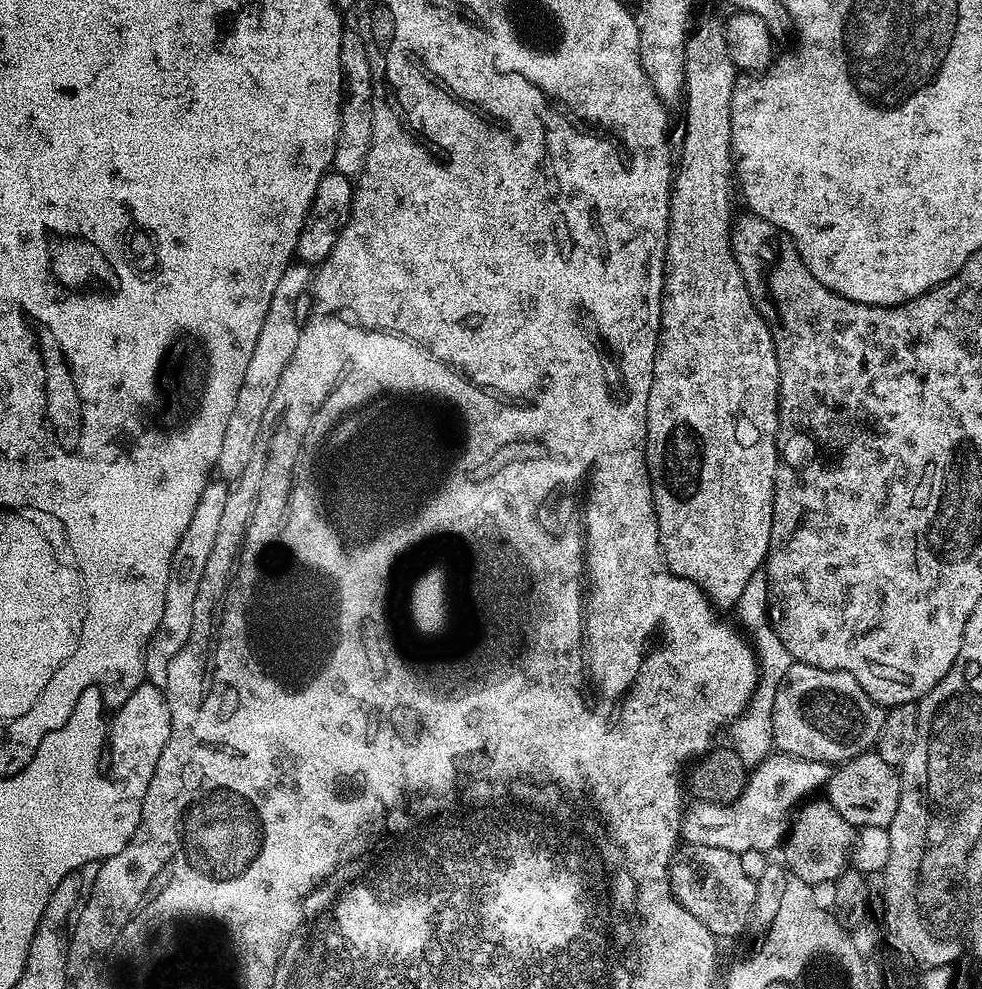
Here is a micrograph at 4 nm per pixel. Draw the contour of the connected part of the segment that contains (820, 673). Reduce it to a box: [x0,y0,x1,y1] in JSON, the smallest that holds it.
[772,662,885,766]

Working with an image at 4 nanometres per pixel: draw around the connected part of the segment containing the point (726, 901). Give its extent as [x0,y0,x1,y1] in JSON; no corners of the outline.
[669,844,756,938]

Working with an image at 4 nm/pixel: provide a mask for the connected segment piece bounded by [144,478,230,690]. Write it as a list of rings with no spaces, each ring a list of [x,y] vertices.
[[[219,478],[209,479],[207,486],[202,490],[202,498],[198,498],[198,506],[194,510],[194,518],[190,518],[190,526],[186,526],[186,534],[182,534],[178,537],[176,542],[176,549],[174,550],[174,558],[170,562],[170,578],[166,581],[166,590],[162,593],[162,607],[160,609],[160,621],[158,622],[158,628],[156,632],[152,634],[152,639],[146,646],[146,654],[144,655],[144,674],[147,683],[153,684],[158,689],[163,689],[166,686],[166,670],[170,670],[170,662],[178,654],[178,650],[182,650],[182,646],[186,646],[186,642],[191,640],[190,630],[192,629],[192,615],[194,614],[194,598],[198,594],[198,582],[202,582],[202,570],[206,570],[206,558],[210,558],[210,550],[216,548],[214,544],[214,538],[218,538],[218,525],[224,521],[224,515],[226,514],[226,506],[230,503],[230,488],[225,481]]]

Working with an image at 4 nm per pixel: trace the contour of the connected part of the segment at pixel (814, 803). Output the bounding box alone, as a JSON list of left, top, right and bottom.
[782,798,854,886]

